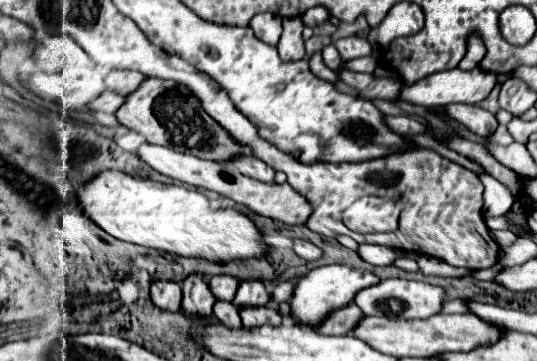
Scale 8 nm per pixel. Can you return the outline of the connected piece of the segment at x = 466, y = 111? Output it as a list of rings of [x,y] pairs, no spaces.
[[[453,103],[453,107],[445,107],[445,111],[447,111],[447,115],[455,117],[459,123],[463,123],[475,135],[489,135],[491,131],[497,129],[495,115],[477,105]]]

